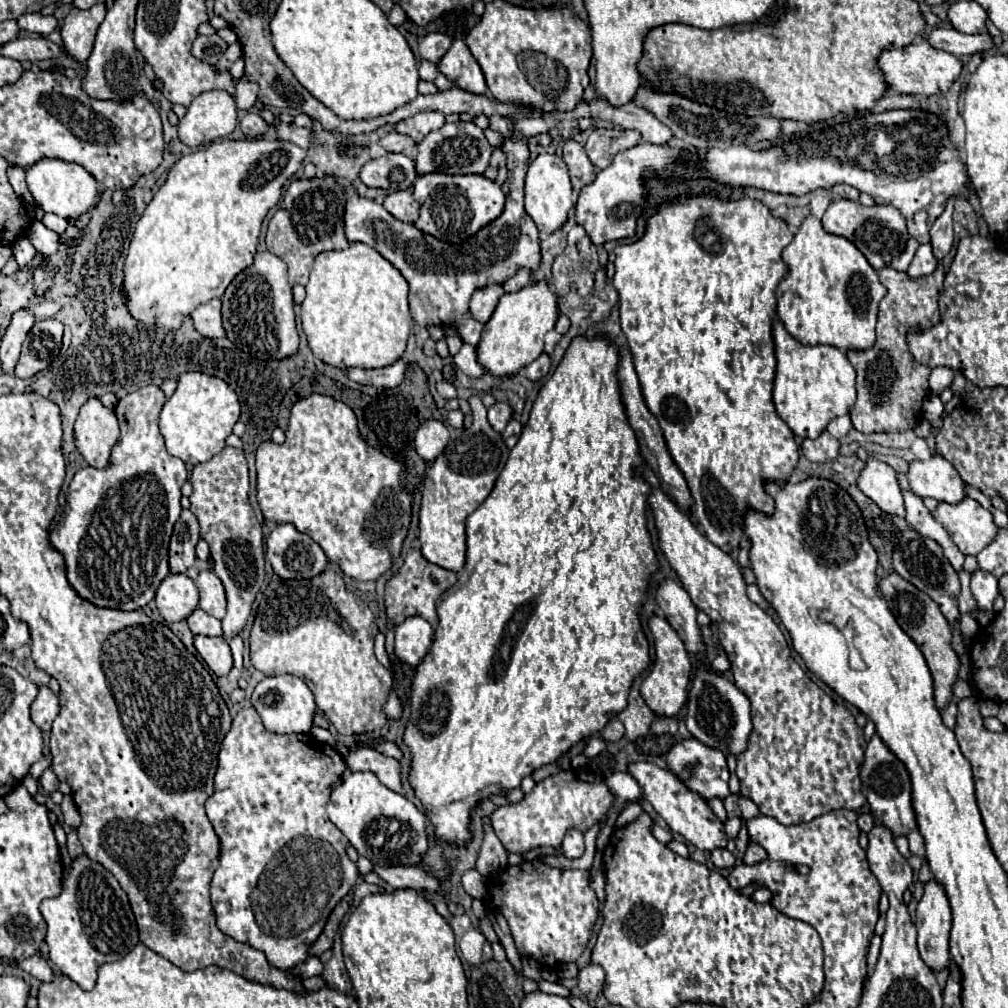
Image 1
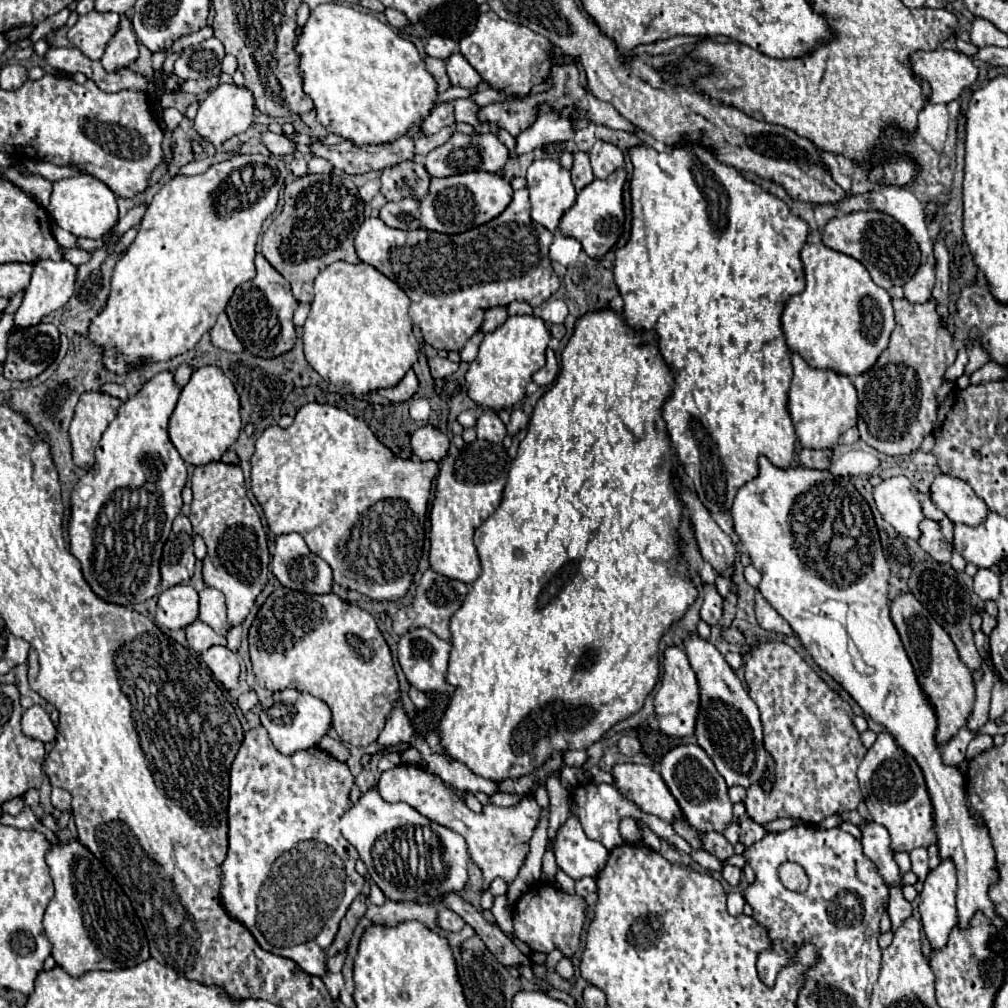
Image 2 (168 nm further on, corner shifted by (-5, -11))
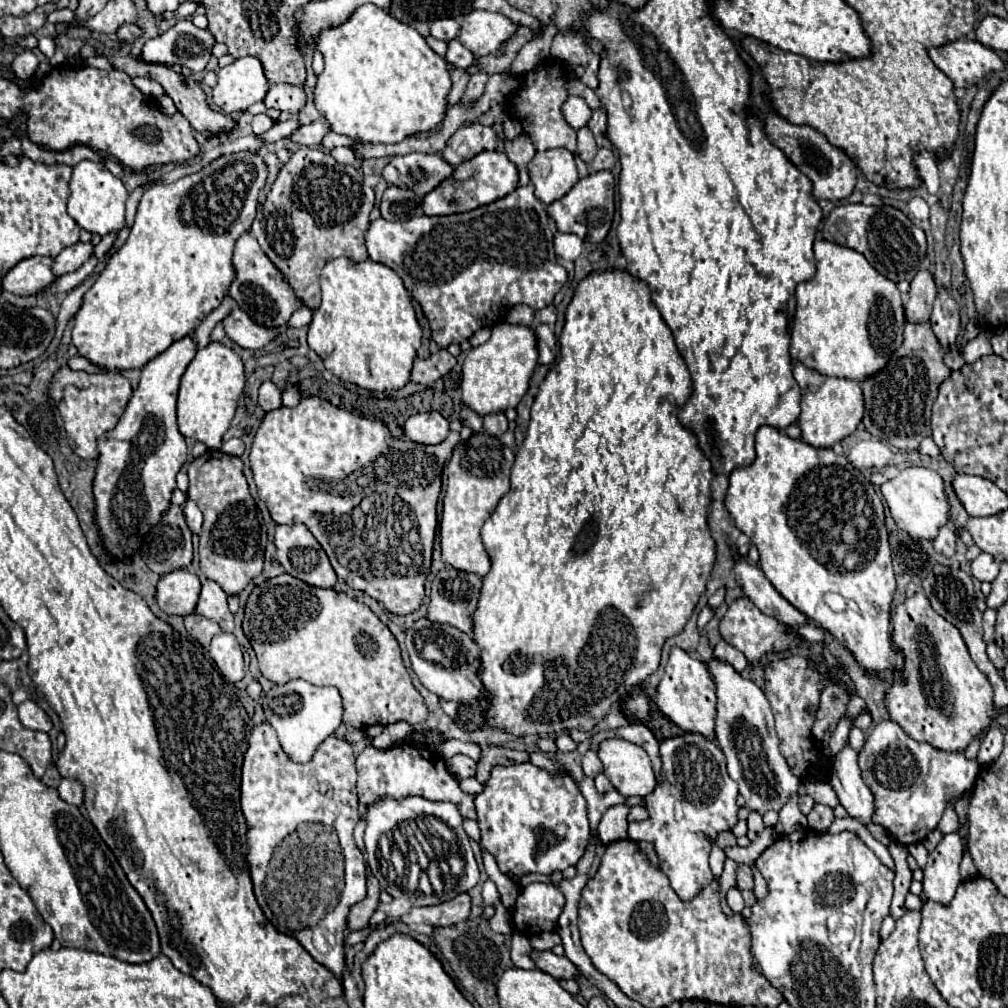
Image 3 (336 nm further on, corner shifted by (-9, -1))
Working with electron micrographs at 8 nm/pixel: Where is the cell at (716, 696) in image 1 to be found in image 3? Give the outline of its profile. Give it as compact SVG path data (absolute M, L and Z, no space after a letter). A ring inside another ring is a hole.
M717 656L707 662L707 668L717 686L715 740L725 754L729 776L737 780L739 792L747 800L745 806L749 810L765 814L767 810L779 810L793 792L803 796L809 782L797 782L785 758L781 756L773 712L763 690L753 680L747 680L739 672L735 672L729 662Z

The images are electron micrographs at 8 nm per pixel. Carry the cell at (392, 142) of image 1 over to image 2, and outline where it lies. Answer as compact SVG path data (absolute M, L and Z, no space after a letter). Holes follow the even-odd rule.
M455 124L441 128L441 132L437 132L437 134L433 134L433 136L425 136L425 138L421 138L421 140L415 140L415 156L417 156L417 158L419 158L419 156L427 156L433 148L445 144L445 142L453 136L453 132L455 132Z

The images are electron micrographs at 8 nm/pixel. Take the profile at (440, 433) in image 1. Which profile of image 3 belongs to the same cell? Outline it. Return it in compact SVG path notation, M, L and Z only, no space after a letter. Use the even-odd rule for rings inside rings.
M425 412L407 418L405 436L417 444L441 444L449 434L449 422L439 412Z

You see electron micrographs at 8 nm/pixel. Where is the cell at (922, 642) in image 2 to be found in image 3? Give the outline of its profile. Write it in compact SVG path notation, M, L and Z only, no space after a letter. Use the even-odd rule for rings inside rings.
M923 592L913 594L893 610L891 626L893 626L893 642L905 654L905 684L901 684L895 678L887 692L887 708L891 720L897 720L897 724L917 742L927 742L945 752L957 752L967 748L967 744L977 732L987 730L991 726L995 708L993 708L993 688L985 678L985 674L981 674L975 662L969 658L967 646L959 630L931 608Z

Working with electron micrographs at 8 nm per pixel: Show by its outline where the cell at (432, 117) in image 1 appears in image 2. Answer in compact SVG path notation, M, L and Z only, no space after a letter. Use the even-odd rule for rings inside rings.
M449 100L449 102L437 104L437 106L433 108L433 112L429 114L429 118L423 120L421 128L423 128L423 132L425 132L427 136L431 136L431 134L439 132L443 126L449 126L449 124L453 124L453 122L455 122L455 116L453 116L453 102Z

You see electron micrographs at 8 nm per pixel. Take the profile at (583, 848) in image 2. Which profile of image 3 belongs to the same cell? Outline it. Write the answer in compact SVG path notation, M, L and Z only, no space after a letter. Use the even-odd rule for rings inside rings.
M531 762L495 768L491 772L491 780L485 784L485 790L477 794L475 806L481 828L481 848L495 856L503 874L551 874L553 870L577 866L577 862L583 858L593 840L587 818L587 802L585 798L581 798L575 778L571 774L551 776L549 772L533 766Z

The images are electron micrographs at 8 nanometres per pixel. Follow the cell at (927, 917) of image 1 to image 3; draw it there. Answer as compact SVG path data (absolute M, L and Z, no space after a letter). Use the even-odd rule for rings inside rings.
M959 832L945 834L941 844L929 854L929 862L923 868L923 894L939 902L943 906L949 906L955 898L955 890L961 884L959 864L963 856L963 846Z

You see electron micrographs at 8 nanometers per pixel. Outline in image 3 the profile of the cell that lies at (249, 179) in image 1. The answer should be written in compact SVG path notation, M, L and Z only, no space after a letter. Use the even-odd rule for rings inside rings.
M245 150L221 156L205 170L177 182L149 188L139 200L135 224L127 242L107 260L105 270L85 294L75 314L73 344L79 354L105 370L143 368L173 342L189 336L203 318L223 302L235 280L233 248L239 236L251 230L259 208L259 192L265 186L267 174L269 168L263 158Z

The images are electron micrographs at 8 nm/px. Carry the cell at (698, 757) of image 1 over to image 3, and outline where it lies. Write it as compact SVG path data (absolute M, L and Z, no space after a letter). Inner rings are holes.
M683 734L661 742L661 760L665 784L647 798L647 810L651 814L645 822L629 824L629 838L635 842L653 842L661 858L661 870L667 874L671 888L681 900L693 898L711 880L709 852L711 840L693 838L709 834L717 836L721 830L731 830L737 824L737 782L733 782L725 768L725 756L721 748L701 734Z

